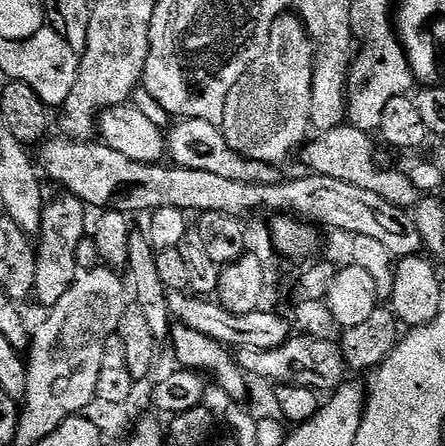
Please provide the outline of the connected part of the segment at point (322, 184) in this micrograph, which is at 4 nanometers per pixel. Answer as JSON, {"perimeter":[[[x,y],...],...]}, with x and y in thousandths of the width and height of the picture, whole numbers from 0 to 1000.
{"perimeter":[[[106,312],[92,325],[92,383],[106,397],[112,392],[155,437],[187,448],[204,469],[342,480],[362,466],[400,466],[420,480],[501,475],[542,487],[551,487],[553,475],[607,475],[656,484],[706,507],[726,502],[760,520],[787,520],[789,531],[816,527],[838,534],[888,578],[937,574],[953,556],[928,473],[881,462],[881,453],[854,444],[854,435],[836,435],[836,426],[809,426],[809,417],[791,417],[791,408],[755,408],[755,399],[703,390],[679,390],[672,404],[647,399],[631,413],[521,408],[521,399],[494,399],[461,381],[422,381],[373,363],[297,363],[297,354],[270,345],[270,336],[252,336],[227,318],[121,312]]]}

